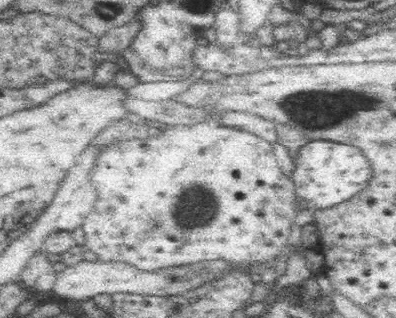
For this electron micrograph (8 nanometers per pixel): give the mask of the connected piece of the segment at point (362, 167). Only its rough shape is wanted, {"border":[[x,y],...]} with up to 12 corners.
{"border":[[310,140],[291,179],[314,210],[349,201],[372,177],[357,147]]}

